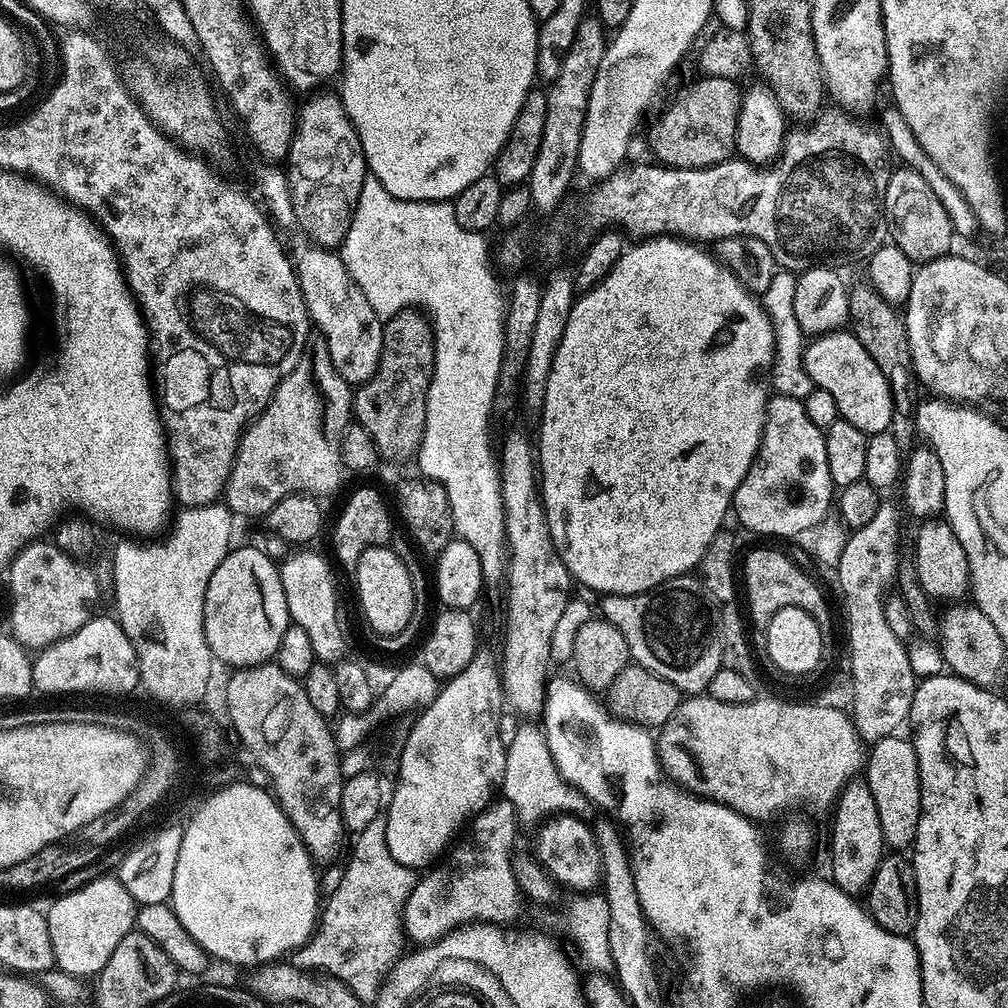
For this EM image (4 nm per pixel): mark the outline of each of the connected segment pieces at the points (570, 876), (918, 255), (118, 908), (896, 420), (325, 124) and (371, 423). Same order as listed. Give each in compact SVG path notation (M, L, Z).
M576 814L550 815L536 829L535 859L539 860L557 885L573 888L573 893L591 893L601 883L602 854L593 825Z
M896 166L889 171L884 195L884 220L888 223L888 234L891 243L906 254L913 262L933 260L938 256L949 255L953 251L954 233L952 223L938 202L938 194L930 190L926 178L918 170Z
M115 875L100 876L58 897L46 908L55 967L75 978L95 977L106 966L118 942L136 928L137 907L130 890Z
M861 282L852 284L848 290L848 319L850 321L850 331L856 335L858 342L874 358L874 363L878 365L878 370L882 372L888 380L889 387L892 388L892 437L898 442L900 449L907 449L908 443L914 437L914 399L912 400L912 388L908 385L910 380L910 369L912 359L910 358L910 346L908 345L908 335L904 325L904 317L878 290L874 290L871 284Z
M324 94L322 96L316 96L312 100L308 101L304 109L299 109L298 115L295 117L296 133L292 135L292 145L288 151L286 157L286 173L289 182L289 188L292 191L293 204L296 208L296 213L299 218L299 225L305 228L310 235L311 239L315 241L317 245L323 245L327 249L333 249L335 246L343 245L346 234L350 230L350 222L352 221L352 215L356 213L356 207L358 206L358 194L362 194L362 182L365 176L369 175L368 163L364 161L364 151L362 150L362 142L358 142L358 134L354 130L354 126L350 122L350 118L346 114L344 104L339 100L337 95Z
M416 310L387 317L381 358L373 376L354 392L354 420L374 438L377 457L404 464L420 451L426 430L426 402L436 365L436 334L427 315Z

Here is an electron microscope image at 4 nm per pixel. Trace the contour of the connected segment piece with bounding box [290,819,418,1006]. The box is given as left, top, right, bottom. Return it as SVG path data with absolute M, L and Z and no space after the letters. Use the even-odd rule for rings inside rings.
M383 819L370 822L366 830L355 833L356 845L352 848L353 860L343 865L344 873L338 890L323 901L316 931L307 944L291 953L290 963L304 972L323 974L342 981L366 1006L372 1005L380 994L392 965L401 955L400 940L404 924L404 907L418 879L411 868L402 866L386 846L386 826Z

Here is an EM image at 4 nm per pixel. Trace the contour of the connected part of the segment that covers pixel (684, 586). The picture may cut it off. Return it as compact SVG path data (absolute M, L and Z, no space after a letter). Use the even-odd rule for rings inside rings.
M685 574L675 576L673 580L664 580L657 588L651 588L645 592L638 594L614 594L613 596L604 596L599 601L598 612L603 619L608 620L614 626L618 626L618 630L622 630L622 638L626 638L626 646L628 647L629 657L635 663L641 664L646 670L650 670L654 674L658 674L666 682L670 682L681 694L700 694L707 689L710 678L714 678L714 674L718 674L718 670L722 666L722 650L723 650L723 630L720 626L720 615L717 605L714 603L711 596L708 595L708 589L695 575Z

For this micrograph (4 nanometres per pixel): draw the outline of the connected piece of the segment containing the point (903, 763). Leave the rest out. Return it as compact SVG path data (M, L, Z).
M901 736L884 737L873 743L866 752L866 781L878 808L885 845L892 850L907 849L916 840L922 802L916 745L911 739L904 737L903 740Z

